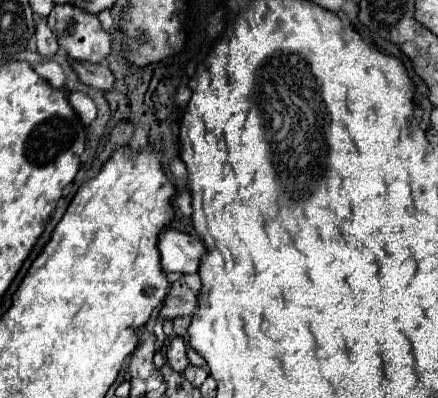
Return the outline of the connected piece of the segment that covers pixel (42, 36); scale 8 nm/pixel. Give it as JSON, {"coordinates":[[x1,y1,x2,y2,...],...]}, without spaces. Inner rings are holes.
{"coordinates":[[39,19,35,23,35,39,37,39,37,51,41,55,45,55,45,57,55,55,55,51,57,51,57,37,47,27,47,19]]}

